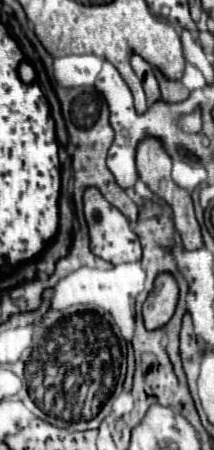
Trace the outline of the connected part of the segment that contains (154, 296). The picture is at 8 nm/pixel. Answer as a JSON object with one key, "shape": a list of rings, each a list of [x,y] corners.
{"shape":[[[160,273],[154,281],[154,289],[150,291],[142,315],[146,329],[158,329],[166,325],[176,309],[178,303],[178,283],[170,273]]]}

